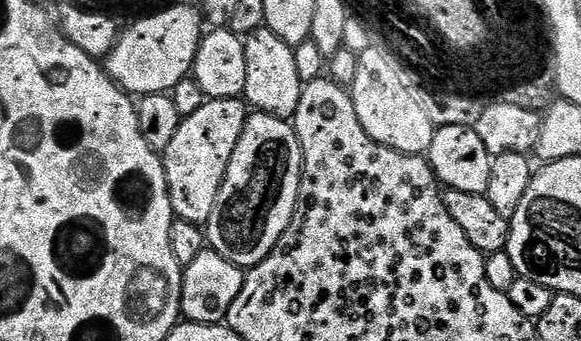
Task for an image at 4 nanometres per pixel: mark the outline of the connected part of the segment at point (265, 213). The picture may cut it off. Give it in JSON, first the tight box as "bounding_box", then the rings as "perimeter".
{"bounding_box":[204,113,302,266],"perimeter":[[[251,113],[244,124],[240,144],[232,152],[212,216],[204,223],[209,249],[220,252],[224,260],[237,266],[259,266],[292,220],[301,179],[302,153],[293,125],[285,118]]]}

